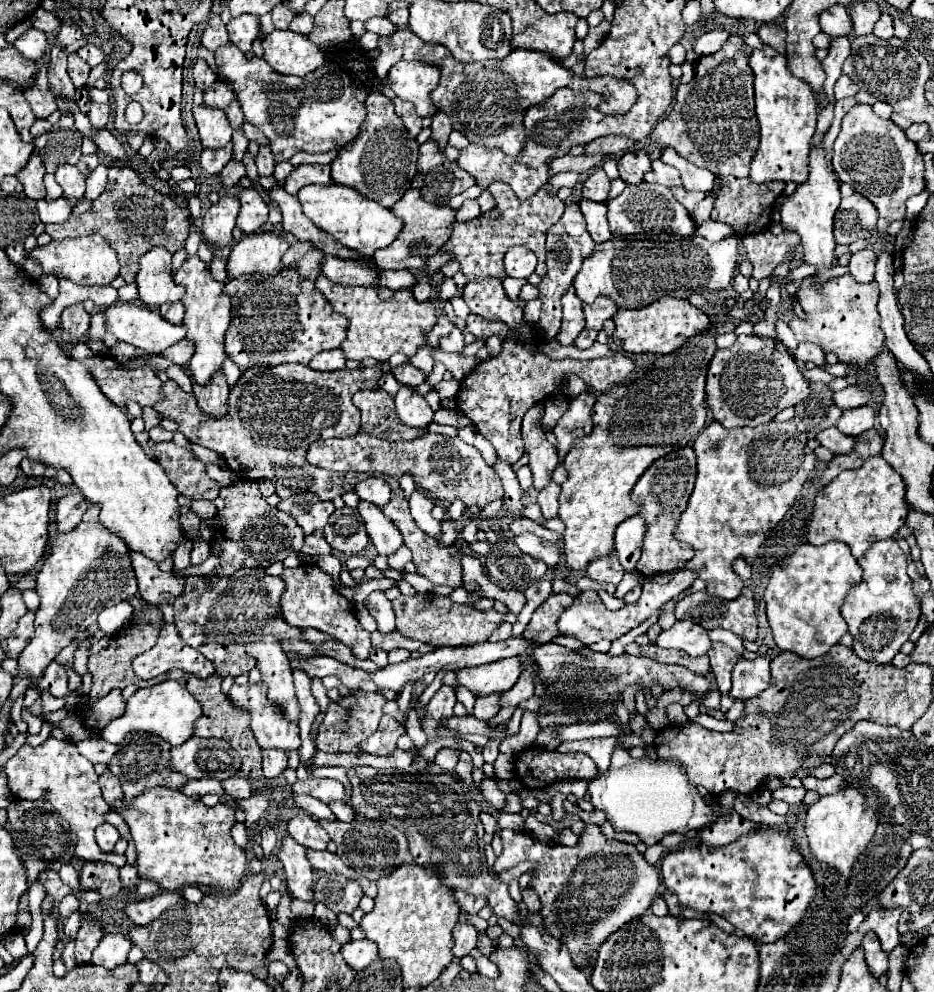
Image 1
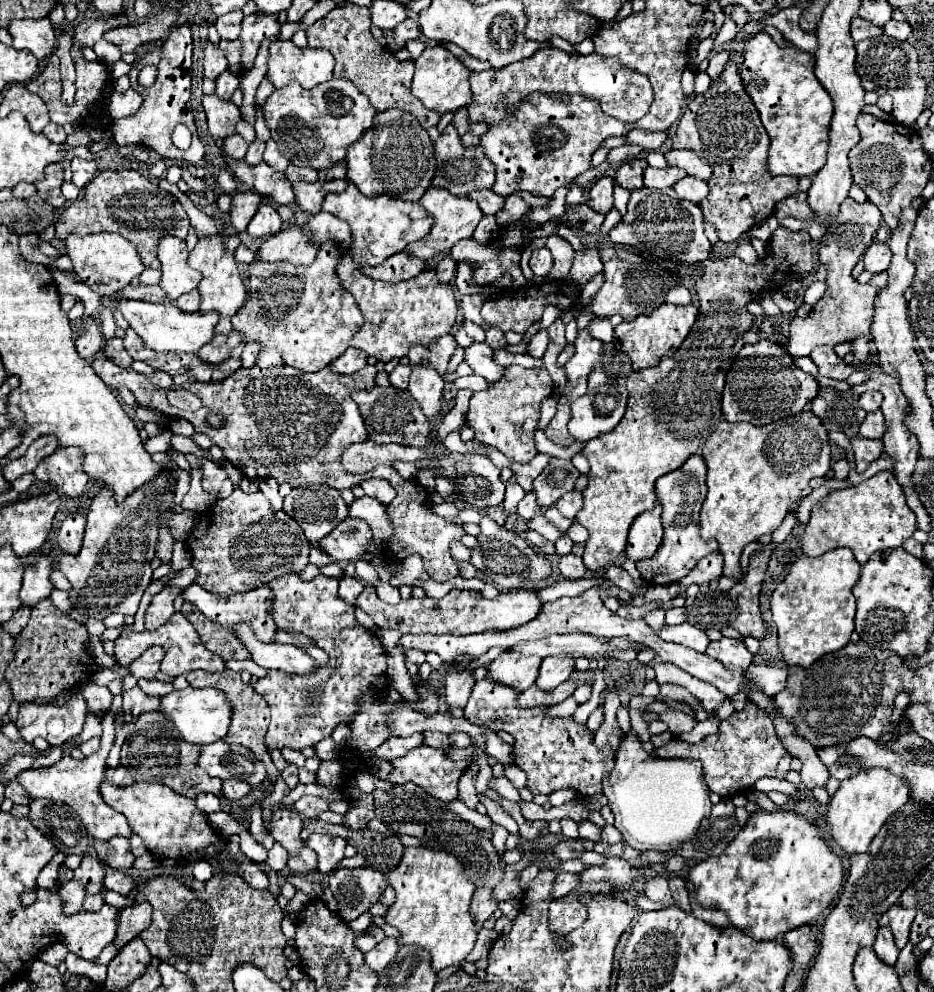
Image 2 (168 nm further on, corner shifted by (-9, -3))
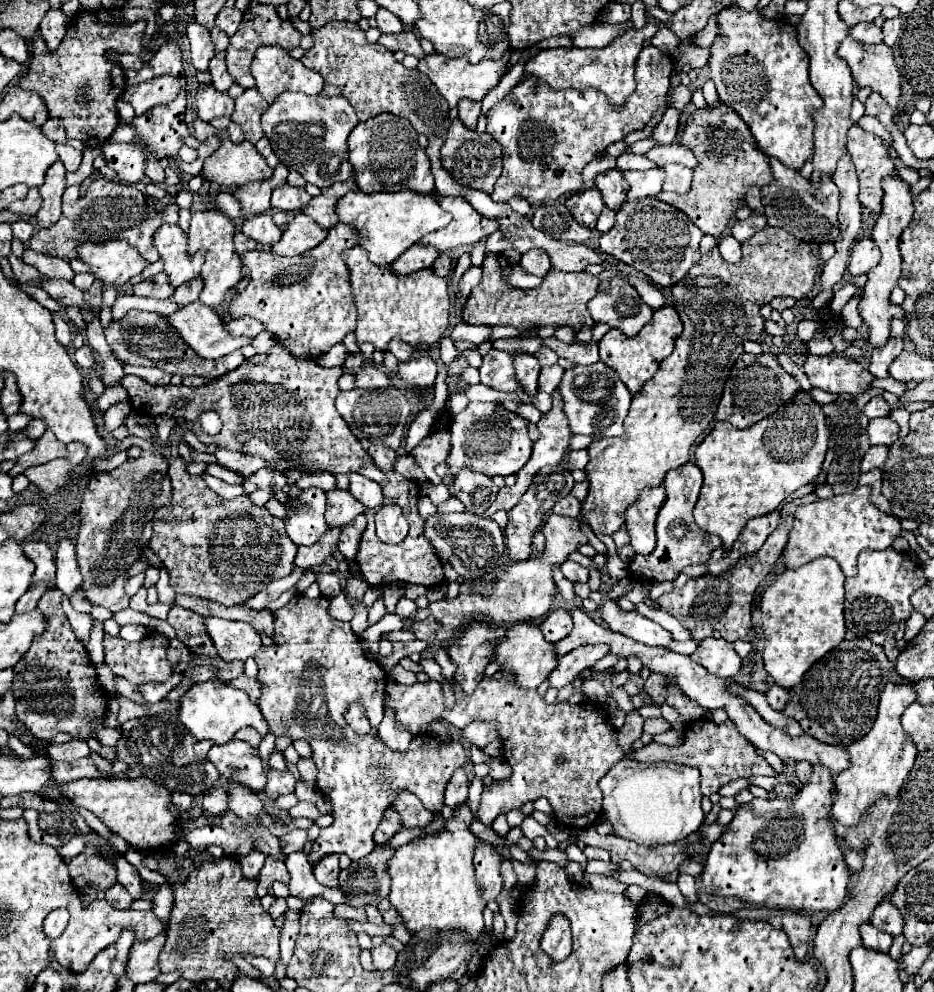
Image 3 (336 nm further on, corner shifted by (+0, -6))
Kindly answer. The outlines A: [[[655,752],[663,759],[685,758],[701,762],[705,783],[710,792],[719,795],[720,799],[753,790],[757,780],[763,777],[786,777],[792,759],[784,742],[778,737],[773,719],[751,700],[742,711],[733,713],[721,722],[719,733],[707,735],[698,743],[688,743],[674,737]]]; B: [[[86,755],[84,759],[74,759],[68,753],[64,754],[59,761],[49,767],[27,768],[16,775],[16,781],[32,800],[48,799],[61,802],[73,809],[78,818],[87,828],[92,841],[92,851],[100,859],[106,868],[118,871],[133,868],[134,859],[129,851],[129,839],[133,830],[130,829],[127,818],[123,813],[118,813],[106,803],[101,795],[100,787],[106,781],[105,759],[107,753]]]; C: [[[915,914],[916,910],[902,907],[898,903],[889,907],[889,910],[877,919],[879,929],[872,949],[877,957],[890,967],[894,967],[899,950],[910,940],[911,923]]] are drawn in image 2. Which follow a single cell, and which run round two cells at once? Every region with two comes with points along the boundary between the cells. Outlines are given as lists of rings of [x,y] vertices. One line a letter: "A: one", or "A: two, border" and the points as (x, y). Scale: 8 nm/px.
A: one
B: two, border (128, 837), (115, 835), (106, 840), (94, 839), (92, 841)
C: two, border (879, 926), (886, 926), (890, 930), (898, 950)

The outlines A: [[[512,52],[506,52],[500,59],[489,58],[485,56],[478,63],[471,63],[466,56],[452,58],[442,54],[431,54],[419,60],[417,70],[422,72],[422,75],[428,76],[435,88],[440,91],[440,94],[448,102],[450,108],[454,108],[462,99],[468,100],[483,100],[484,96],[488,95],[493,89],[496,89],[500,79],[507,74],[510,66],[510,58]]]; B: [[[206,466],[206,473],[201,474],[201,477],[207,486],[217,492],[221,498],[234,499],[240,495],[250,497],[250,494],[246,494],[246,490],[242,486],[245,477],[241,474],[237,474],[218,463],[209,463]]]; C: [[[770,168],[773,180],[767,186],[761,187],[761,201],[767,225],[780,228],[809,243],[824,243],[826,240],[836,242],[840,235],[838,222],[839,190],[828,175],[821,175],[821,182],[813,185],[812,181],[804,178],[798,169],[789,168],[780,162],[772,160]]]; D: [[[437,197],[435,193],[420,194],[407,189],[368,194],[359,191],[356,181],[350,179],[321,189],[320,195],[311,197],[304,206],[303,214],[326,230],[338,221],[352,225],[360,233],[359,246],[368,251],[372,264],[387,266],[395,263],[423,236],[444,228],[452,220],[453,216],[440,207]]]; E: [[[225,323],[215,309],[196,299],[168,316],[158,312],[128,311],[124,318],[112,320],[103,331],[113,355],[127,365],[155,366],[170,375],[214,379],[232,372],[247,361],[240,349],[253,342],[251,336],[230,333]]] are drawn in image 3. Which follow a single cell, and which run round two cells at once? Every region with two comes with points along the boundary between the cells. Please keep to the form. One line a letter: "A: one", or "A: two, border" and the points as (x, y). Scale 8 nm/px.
A: one
B: two, border (206, 472), (228, 483), (241, 483)
C: one
D: two, border (358, 191), (348, 191), (335, 205), (335, 213), (339, 220)
E: two, border (167, 316), (168, 321), (179, 335), (204, 358), (219, 358), (239, 349)

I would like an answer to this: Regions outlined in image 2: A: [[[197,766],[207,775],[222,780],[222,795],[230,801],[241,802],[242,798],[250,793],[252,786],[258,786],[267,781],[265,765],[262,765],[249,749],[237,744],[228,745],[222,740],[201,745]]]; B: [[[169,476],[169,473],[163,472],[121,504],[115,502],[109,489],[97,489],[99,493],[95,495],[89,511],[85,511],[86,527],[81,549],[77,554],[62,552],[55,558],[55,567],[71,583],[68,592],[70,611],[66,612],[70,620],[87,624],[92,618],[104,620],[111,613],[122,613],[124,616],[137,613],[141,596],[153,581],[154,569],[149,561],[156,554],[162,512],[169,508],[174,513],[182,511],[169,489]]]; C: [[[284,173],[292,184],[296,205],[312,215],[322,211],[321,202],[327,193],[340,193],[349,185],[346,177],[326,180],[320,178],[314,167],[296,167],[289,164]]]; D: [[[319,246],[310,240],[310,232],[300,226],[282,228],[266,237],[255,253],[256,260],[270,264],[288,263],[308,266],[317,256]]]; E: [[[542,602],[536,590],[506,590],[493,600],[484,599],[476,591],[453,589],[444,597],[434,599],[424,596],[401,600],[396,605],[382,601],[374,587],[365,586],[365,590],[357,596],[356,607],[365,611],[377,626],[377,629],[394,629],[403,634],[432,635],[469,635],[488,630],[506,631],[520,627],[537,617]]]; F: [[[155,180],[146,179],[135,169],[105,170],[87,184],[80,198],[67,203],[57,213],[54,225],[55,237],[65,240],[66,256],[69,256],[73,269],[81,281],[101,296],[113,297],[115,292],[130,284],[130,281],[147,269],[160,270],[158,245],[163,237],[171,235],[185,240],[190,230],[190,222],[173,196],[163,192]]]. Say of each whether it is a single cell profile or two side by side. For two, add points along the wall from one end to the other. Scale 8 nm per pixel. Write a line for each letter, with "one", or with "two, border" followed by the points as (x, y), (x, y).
A: two, border (222, 782), (228, 778), (238, 778), (252, 785)
B: one
C: two, border (320, 178), (313, 181), (297, 180), (291, 183)
D: one
E: one
F: two, border (65, 240), (71, 233), (86, 235), (102, 231), (115, 231), (134, 247), (145, 267)

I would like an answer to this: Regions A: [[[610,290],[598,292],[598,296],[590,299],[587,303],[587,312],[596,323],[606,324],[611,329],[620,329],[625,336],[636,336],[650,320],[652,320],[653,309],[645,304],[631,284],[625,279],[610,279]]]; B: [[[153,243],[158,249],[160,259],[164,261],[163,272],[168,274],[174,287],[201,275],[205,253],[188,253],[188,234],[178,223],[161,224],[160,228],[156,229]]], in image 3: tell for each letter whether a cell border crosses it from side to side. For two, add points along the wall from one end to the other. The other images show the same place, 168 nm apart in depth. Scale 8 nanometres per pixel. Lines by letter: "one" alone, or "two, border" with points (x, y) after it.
A: one
B: one

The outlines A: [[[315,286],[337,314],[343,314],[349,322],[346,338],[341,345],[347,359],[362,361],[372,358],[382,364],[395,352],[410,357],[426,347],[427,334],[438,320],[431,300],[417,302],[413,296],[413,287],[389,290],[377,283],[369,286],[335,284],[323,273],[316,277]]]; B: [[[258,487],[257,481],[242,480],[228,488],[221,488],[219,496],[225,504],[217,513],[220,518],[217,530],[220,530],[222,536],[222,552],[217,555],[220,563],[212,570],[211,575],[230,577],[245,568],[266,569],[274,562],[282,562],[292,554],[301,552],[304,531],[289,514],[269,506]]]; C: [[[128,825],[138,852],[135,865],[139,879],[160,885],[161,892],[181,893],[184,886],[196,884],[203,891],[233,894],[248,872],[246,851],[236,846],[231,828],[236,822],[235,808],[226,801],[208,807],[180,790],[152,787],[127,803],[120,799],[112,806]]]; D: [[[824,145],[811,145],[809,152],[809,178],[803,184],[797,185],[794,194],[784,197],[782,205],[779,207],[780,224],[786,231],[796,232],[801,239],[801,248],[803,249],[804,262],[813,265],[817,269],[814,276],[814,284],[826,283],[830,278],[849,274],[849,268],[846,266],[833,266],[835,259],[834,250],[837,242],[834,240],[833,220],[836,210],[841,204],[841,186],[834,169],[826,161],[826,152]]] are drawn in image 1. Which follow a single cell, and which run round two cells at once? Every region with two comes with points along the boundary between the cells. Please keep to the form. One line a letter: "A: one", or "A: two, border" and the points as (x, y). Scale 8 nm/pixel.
A: one
B: one
C: one
D: one

